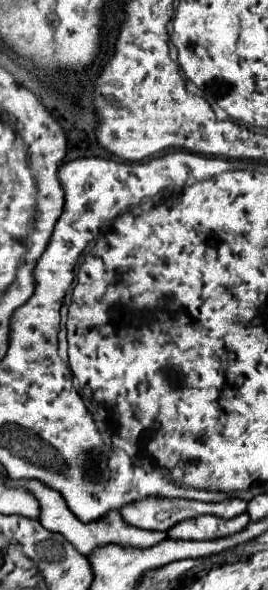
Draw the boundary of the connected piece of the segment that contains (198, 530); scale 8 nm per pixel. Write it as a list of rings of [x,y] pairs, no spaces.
[[[247,513],[233,517],[233,519],[217,519],[211,515],[201,515],[197,519],[187,519],[175,527],[171,527],[171,531],[167,531],[167,537],[175,539],[175,541],[179,541],[179,539],[211,541],[211,539],[221,539],[221,537],[243,531],[243,527],[247,527],[247,521],[251,521]]]

